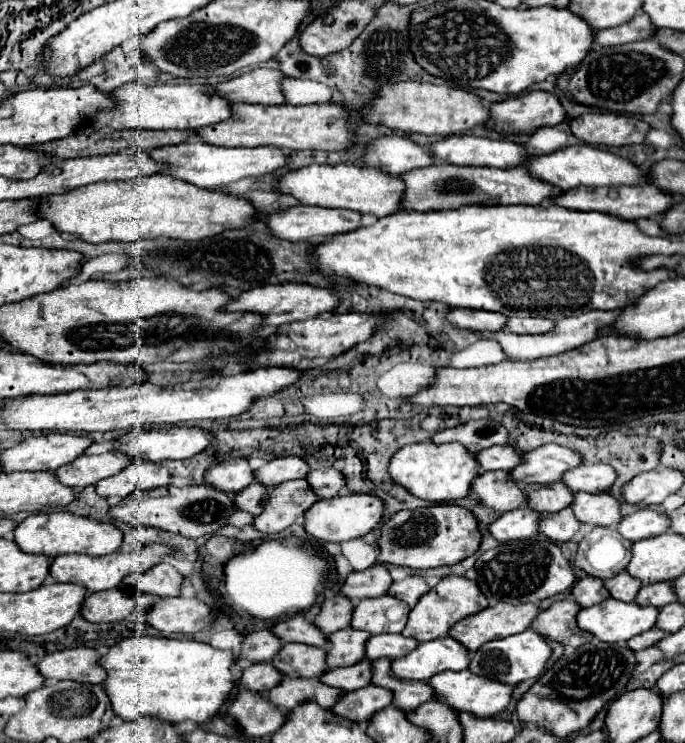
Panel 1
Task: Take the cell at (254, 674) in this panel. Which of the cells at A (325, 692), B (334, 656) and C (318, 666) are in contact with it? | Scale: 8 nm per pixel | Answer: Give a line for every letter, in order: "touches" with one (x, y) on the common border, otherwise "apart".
A: touches (273, 687)
B: apart
C: touches (276, 669)

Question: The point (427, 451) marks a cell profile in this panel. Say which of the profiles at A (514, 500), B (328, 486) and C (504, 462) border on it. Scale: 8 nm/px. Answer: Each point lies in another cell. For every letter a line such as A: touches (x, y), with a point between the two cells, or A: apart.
A: touches (472, 482)
B: apart
C: touches (477, 463)

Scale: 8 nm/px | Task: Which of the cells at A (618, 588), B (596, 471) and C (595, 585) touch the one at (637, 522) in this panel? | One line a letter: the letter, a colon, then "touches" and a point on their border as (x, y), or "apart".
A: apart
B: apart
C: apart

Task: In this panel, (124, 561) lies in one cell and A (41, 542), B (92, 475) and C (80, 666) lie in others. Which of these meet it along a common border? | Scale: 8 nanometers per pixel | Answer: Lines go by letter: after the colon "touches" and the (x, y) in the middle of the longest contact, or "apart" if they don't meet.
A: touches (85, 554)
B: apart
C: apart

